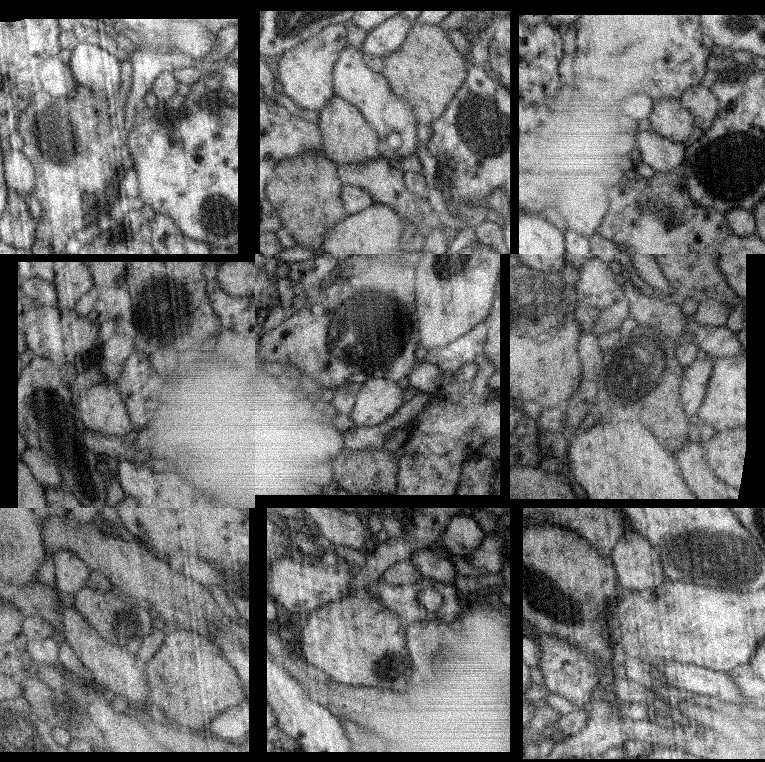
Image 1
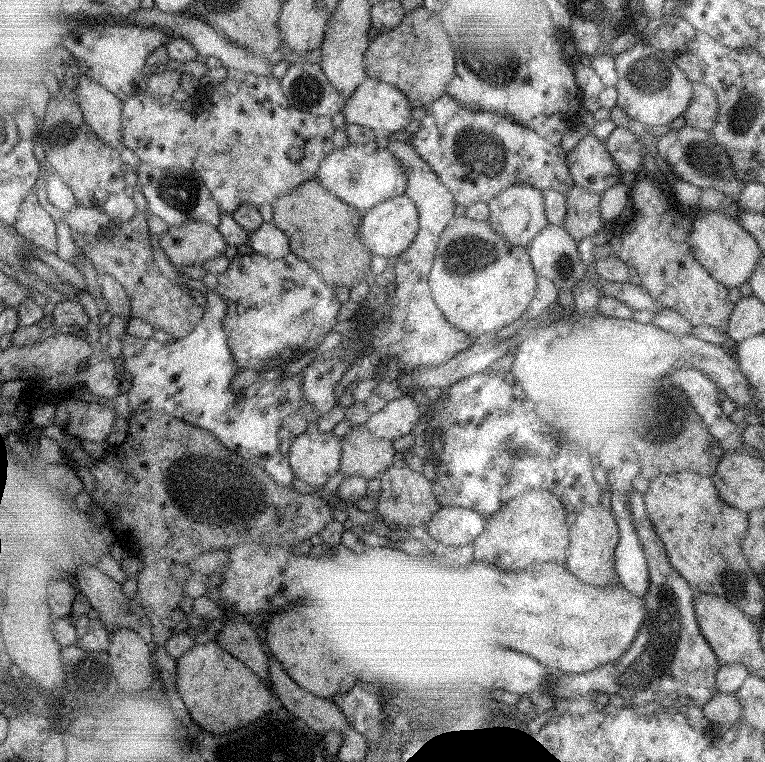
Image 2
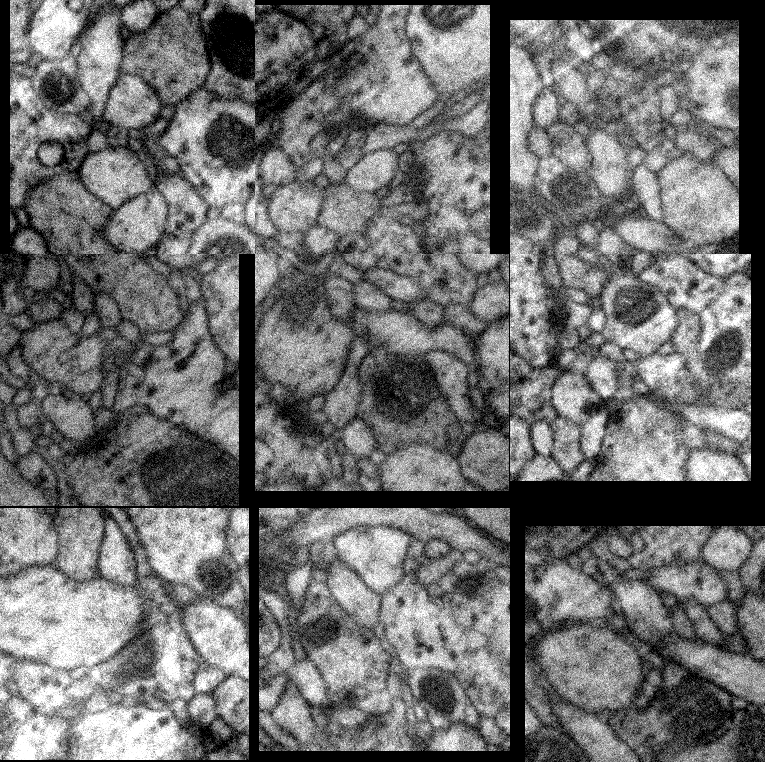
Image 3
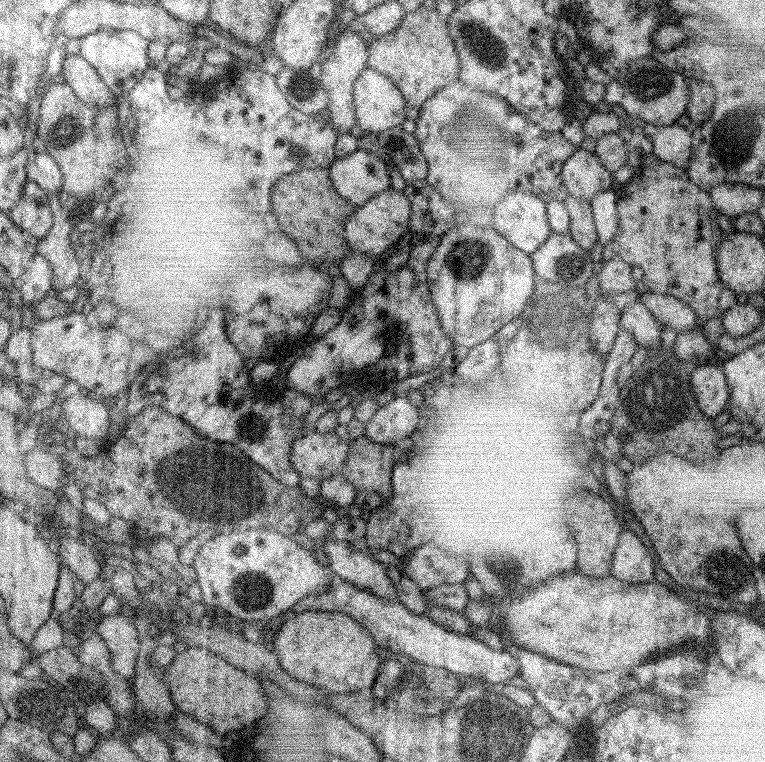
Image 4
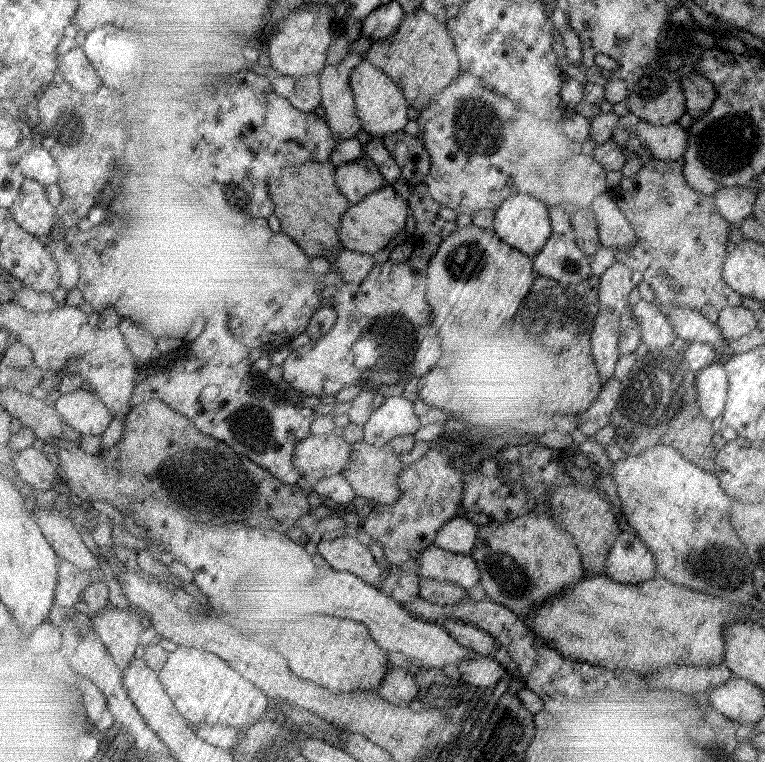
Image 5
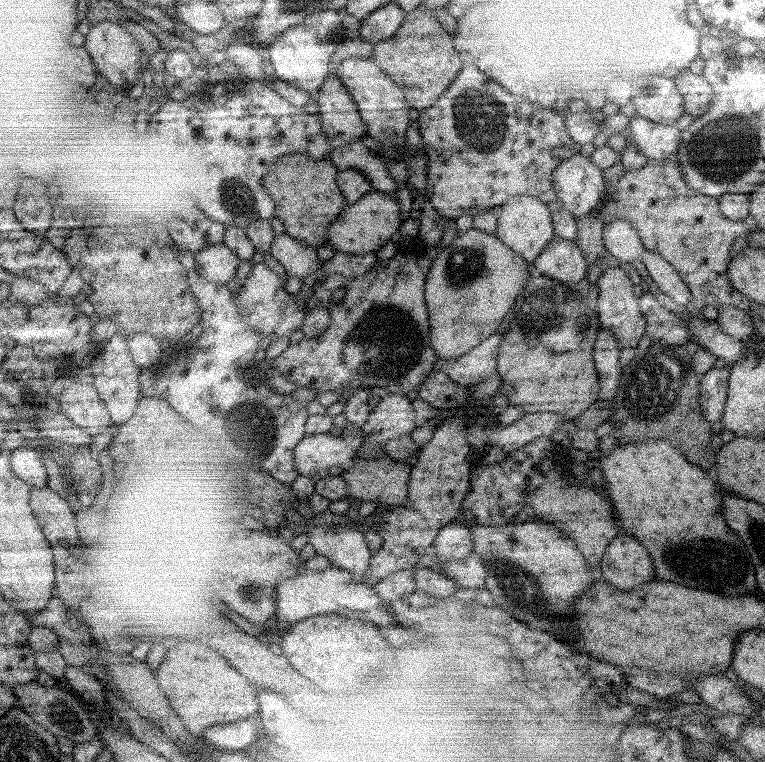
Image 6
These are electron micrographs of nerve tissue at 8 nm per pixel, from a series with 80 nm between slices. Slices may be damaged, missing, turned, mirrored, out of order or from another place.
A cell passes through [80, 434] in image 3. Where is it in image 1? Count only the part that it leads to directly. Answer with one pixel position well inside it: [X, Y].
[103, 409]

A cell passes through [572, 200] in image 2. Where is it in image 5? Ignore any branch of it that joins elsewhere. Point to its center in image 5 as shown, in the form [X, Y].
[584, 226]

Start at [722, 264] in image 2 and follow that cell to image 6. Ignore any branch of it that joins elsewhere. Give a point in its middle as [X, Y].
[761, 275]

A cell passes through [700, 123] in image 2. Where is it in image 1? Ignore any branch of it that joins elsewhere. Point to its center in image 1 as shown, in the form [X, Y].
[701, 102]

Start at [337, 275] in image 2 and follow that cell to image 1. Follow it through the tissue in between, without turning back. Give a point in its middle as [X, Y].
[307, 191]

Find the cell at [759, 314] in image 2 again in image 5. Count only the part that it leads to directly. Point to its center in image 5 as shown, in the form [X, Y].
[733, 323]

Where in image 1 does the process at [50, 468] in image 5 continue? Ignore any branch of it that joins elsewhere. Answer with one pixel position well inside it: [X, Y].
[43, 467]

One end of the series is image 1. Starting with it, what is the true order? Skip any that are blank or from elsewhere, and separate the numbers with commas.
1, 6, 5, 4, 3, 2

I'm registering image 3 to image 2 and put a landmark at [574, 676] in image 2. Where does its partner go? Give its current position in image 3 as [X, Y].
[58, 674]

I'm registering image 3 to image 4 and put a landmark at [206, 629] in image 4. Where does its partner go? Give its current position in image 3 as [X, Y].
[689, 140]

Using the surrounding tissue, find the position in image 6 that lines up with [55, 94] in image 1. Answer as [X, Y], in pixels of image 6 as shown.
[72, 76]

